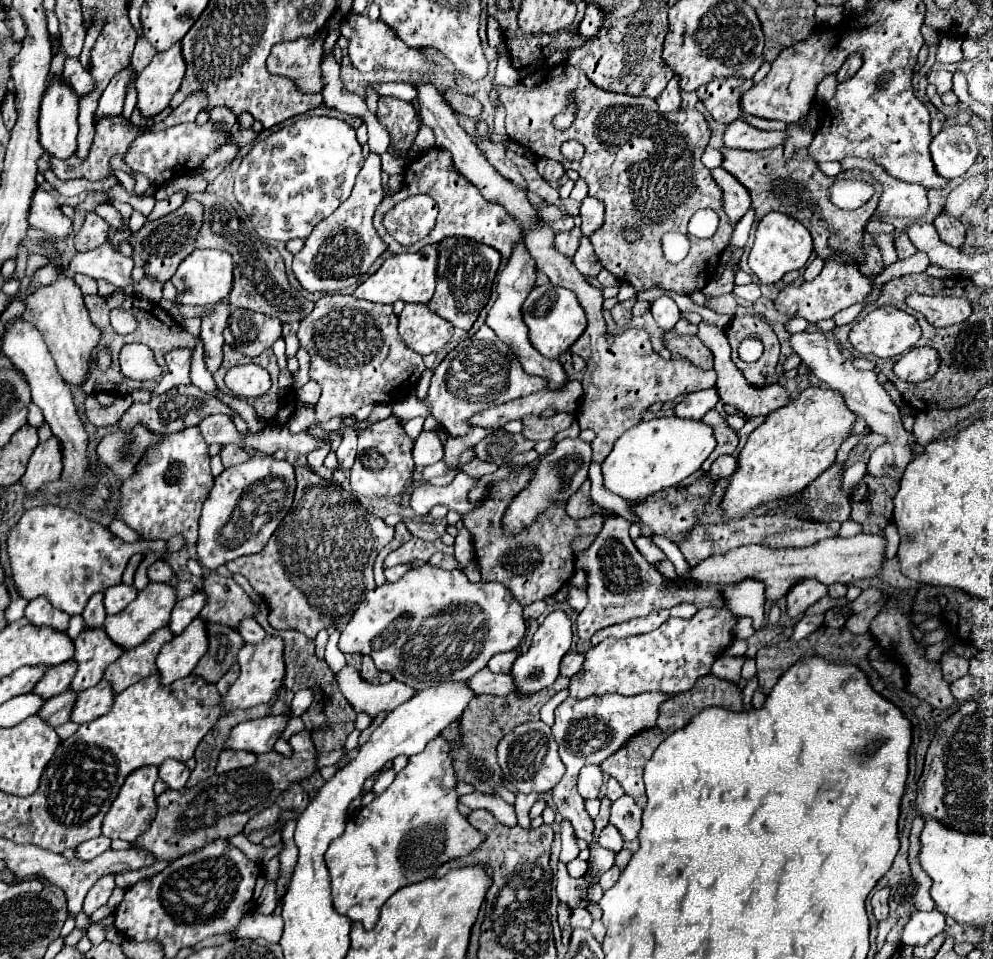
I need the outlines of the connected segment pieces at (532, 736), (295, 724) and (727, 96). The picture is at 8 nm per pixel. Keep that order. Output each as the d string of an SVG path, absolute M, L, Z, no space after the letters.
M543 721L523 723L523 725L517 725L511 733L507 733L497 745L497 759L505 779L519 793L531 793L531 791L545 793L547 789L553 789L565 773L565 765L559 759L557 743L551 735L551 727L545 725Z
M292 717L287 727L284 729L281 737L288 741L293 735L304 730L304 728L304 723L300 717Z
M723 77L713 79L697 89L697 97L703 101L707 111L717 123L731 123L739 117L739 93L751 89L753 79L745 77Z

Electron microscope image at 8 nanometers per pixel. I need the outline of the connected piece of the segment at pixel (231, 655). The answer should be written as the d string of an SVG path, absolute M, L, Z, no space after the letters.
M207 623L207 635L209 651L201 657L193 673L211 683L217 683L231 669L231 665L237 663L237 653L245 645L245 641L237 631L227 629L225 625Z

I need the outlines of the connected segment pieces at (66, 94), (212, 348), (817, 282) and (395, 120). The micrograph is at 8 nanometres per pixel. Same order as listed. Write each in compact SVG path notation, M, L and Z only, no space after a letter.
M59 75L51 81L39 115L39 141L47 153L67 159L77 151L77 115L79 97L75 89Z
M221 301L215 307L211 307L209 313L203 317L201 325L201 339L205 345L203 359L209 373L215 373L223 361L223 329L229 313L231 307L227 305L227 301Z
M827 259L821 273L813 281L801 281L799 285L791 283L785 289L781 289L775 299L775 309L789 319L801 317L801 319L807 319L809 323L817 323L821 319L831 319L841 309L861 303L871 290L872 285L859 271L859 265L855 261L845 263L845 261Z
M381 97L377 107L377 119L389 131L391 147L395 149L395 153L405 157L419 131L413 105L395 97Z

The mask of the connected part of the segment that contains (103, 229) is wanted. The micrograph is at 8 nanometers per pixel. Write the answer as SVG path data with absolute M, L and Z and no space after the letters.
M89 211L85 215L85 223L81 231L75 235L75 247L79 251L91 251L103 245L103 241L107 239L107 233L109 233L109 223L101 219L95 211Z

